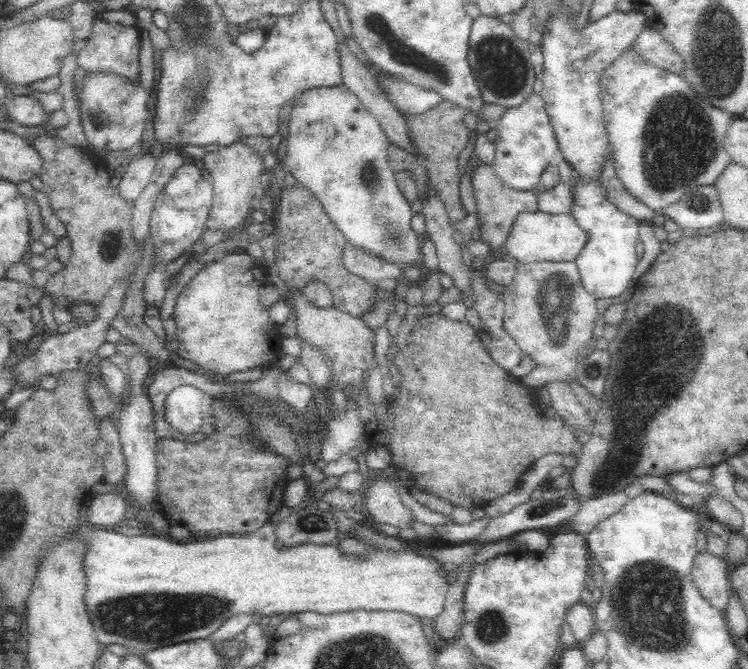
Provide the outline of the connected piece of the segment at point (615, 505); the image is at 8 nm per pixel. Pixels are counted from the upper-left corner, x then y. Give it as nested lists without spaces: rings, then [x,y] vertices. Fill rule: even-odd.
[[[625,491],[584,498],[580,512],[569,522],[570,530],[586,537],[596,529],[601,520],[616,514],[628,499]]]

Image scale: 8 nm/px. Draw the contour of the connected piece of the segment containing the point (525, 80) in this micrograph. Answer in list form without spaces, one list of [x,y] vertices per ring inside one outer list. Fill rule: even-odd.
[[[481,14],[472,24],[470,42],[471,73],[483,102],[515,107],[530,98],[536,76],[531,56],[533,48],[528,41],[516,36],[509,23],[504,23],[499,17]]]

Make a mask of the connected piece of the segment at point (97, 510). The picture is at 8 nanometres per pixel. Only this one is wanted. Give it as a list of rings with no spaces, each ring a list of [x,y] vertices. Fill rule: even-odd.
[[[109,488],[104,493],[91,495],[88,510],[89,519],[93,525],[120,525],[126,522],[126,505],[128,499]]]

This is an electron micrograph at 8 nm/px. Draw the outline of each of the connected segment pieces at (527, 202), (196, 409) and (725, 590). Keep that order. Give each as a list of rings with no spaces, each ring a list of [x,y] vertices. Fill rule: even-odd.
[[[481,164],[472,176],[474,197],[477,203],[478,222],[482,225],[482,240],[486,240],[491,247],[504,245],[505,240],[510,236],[513,225],[519,214],[526,211],[538,211],[539,196],[537,191],[518,191],[506,187],[503,182],[494,174],[490,166]]]
[[[186,383],[176,386],[166,402],[166,418],[167,422],[172,426],[172,431],[177,431],[183,434],[191,434],[200,431],[201,425],[205,420],[205,415],[202,411],[203,391],[193,384]]]
[[[708,549],[696,551],[691,566],[691,577],[704,598],[725,611],[732,590],[728,563],[724,556]]]

